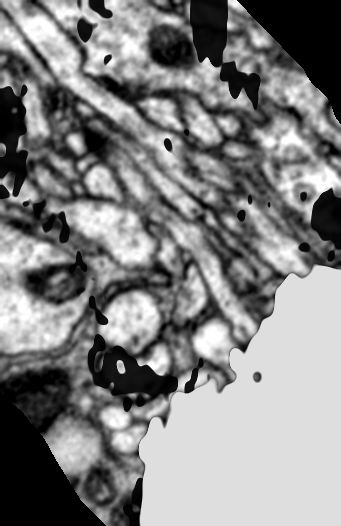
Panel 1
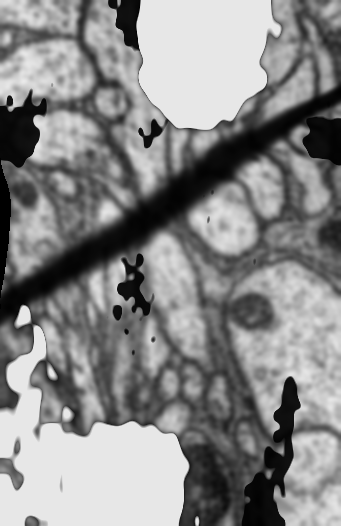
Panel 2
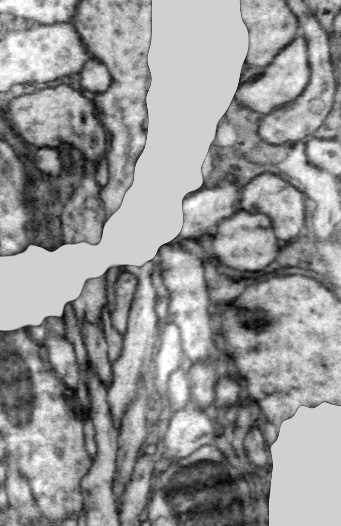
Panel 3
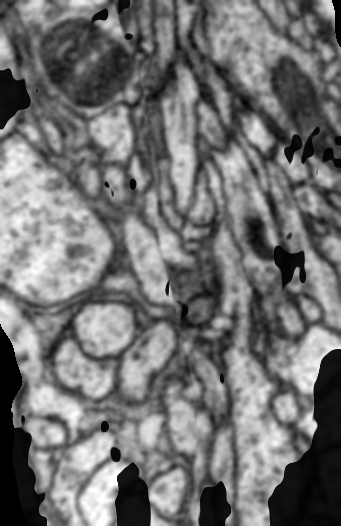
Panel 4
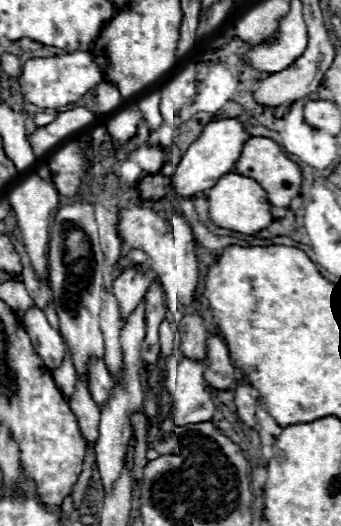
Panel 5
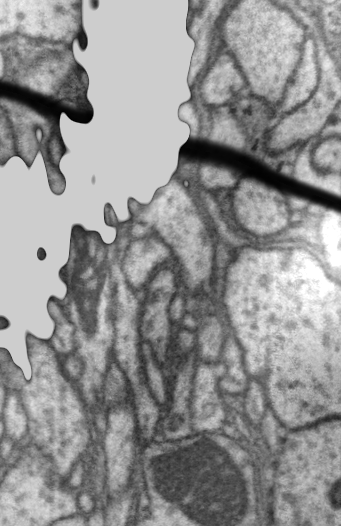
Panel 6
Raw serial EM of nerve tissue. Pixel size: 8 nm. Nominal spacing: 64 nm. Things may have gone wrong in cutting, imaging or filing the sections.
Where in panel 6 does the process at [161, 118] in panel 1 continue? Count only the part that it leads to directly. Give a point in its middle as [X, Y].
[59, 333]

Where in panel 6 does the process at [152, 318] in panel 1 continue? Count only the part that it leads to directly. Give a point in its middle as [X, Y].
[260, 206]

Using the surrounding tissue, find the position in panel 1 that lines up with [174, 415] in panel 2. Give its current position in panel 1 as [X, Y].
[44, 153]

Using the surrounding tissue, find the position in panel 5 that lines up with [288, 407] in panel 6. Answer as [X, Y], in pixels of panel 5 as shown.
[280, 401]

